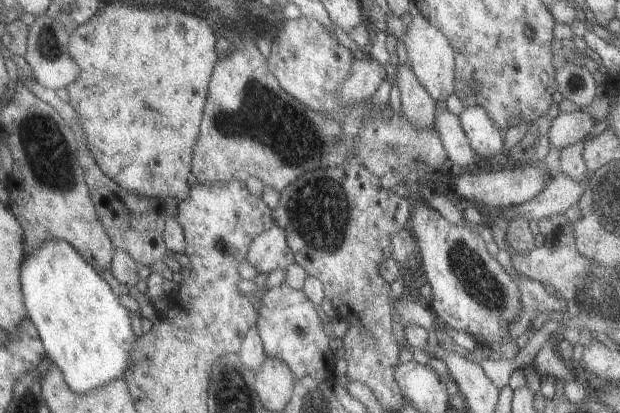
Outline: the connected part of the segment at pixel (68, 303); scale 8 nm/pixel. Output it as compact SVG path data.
M44 238L28 254L22 254L18 286L24 316L36 330L44 354L58 366L72 392L84 394L102 382L124 376L124 370L128 370L128 352L136 340L128 312L118 304L118 298L94 266L66 240Z

